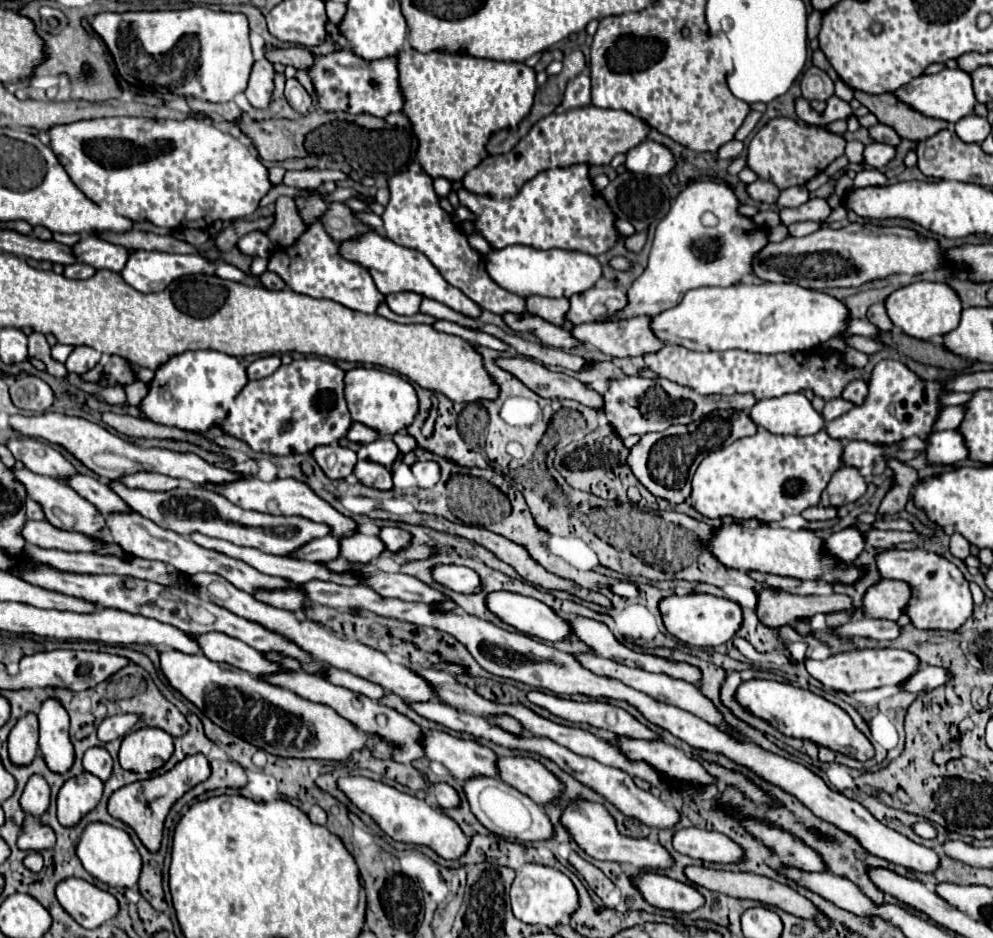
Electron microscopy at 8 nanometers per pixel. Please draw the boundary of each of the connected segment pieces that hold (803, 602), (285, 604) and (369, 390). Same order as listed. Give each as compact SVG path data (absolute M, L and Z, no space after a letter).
M759 588L757 594L757 616L765 626L793 624L797 618L815 616L817 612L851 610L851 598L845 594L831 596L799 596L777 588Z
M291 588L291 592L257 592L255 594L257 600L263 600L265 604L277 606L277 608L285 608L285 610L301 610L305 606L305 596L303 592L295 592Z
M357 366L345 372L345 400L351 414L351 420L365 424L375 430L379 436L393 436L413 424L419 412L419 398L409 380L399 374L391 374L377 368Z

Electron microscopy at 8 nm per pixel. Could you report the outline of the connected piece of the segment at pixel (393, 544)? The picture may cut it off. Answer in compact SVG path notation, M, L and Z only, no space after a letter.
M381 528L379 538L385 542L385 548L389 548L393 552L407 548L411 544L411 534L401 528Z

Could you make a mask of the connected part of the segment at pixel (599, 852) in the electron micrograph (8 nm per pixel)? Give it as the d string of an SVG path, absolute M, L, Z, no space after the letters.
M575 800L567 806L565 814L563 814L563 824L567 826L567 830L573 834L575 842L593 858L597 860L615 860L619 864L633 864L635 868L651 868L651 870L657 870L657 868L669 868L673 866L673 858L671 854L659 844L659 842L651 842L647 838L639 838L639 840L633 840L633 838L627 838L627 836L621 836L615 828L615 820L611 818L611 814L605 810L605 806L601 804L595 804L595 802L587 802L587 800Z

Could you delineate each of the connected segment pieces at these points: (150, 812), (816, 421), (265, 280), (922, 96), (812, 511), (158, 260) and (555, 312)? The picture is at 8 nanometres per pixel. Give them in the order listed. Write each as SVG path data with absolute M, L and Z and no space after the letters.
M193 754L187 756L183 762L179 762L173 770L149 778L149 780L141 780L135 784L127 784L123 788L119 788L117 792L113 792L113 796L109 798L109 814L121 822L125 822L127 826L131 826L139 840L147 846L149 852L157 852L161 848L161 838L163 838L163 824L165 818L171 810L171 806L191 788L195 788L199 782L207 780L211 774L209 768L209 760L203 754Z
M785 394L779 398L757 400L749 418L771 434L809 436L825 426L823 416L811 408L803 394Z
M269 270L261 276L261 284L265 288L269 288L269 290L285 290L287 288L287 284L283 282L283 278L277 276L275 272L269 272Z
M945 68L939 74L917 76L909 84L905 84L903 88L897 88L893 94L899 102L911 106L919 114L923 114L927 118L939 118L939 120L945 120L945 122L951 122L951 124L955 124L963 116L971 114L973 106L977 104L973 88L971 88L971 76L963 70L949 70L949 68Z
M811 506L811 508L803 510L801 516L805 520L833 520L837 516L837 510L833 506L829 506L829 508L825 508L825 506Z
M133 252L125 264L125 268L121 270L121 276L123 280L133 286L135 290L139 292L161 292L163 288L167 288L173 280L177 280L179 276L187 276L187 274L197 274L197 272L203 272L203 274L217 274L219 278L225 278L225 280L235 280L235 282L243 282L247 276L237 270L235 266L231 264L225 264L225 262L209 262L205 260L203 256L199 254L165 254L165 252Z
M529 296L527 298L527 310L535 312L537 316L543 316L545 320L551 320L551 324L563 326L563 316L567 312L567 298L545 298L545 296Z

